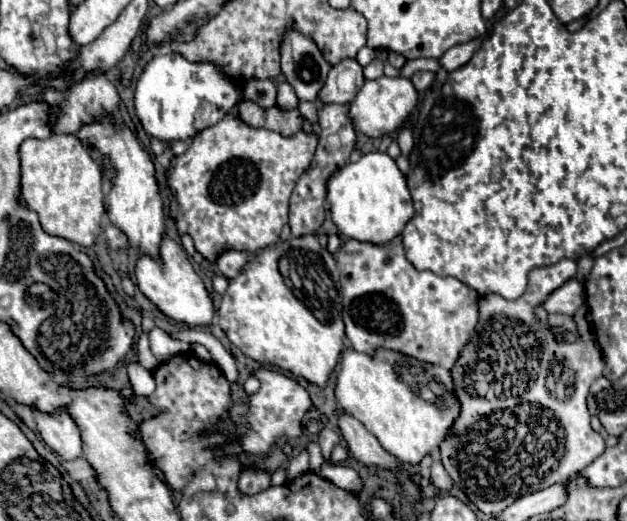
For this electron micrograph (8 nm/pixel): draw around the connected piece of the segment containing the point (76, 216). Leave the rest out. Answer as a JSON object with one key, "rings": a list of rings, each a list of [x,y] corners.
{"rings":[[[54,133],[48,139],[26,139],[20,145],[20,203],[40,217],[48,235],[92,247],[100,235],[104,213],[102,169],[74,135]]]}

